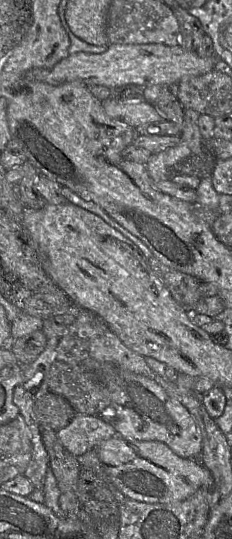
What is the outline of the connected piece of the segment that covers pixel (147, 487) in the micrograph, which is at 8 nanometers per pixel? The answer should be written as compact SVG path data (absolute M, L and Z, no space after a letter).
M115 434L98 444L96 451L108 480L132 500L160 504L179 502L202 486L214 483L211 472L199 459L180 457L161 441L127 439Z

